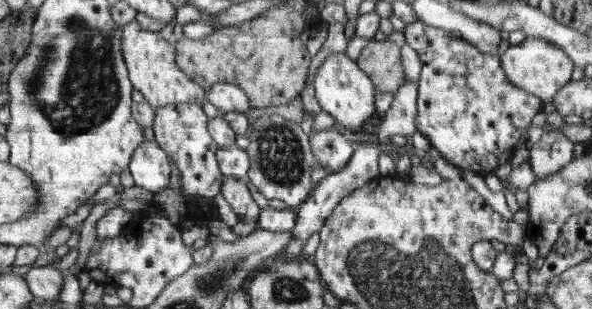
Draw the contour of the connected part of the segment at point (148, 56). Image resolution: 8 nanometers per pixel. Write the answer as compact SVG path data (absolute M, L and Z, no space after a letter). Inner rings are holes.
M137 19L128 26L122 27L123 53L129 68L129 77L133 86L141 91L149 104L157 110L170 103L200 103L204 105L206 92L198 83L186 76L177 63L176 43L169 39L162 39L158 32L150 32L141 27Z

